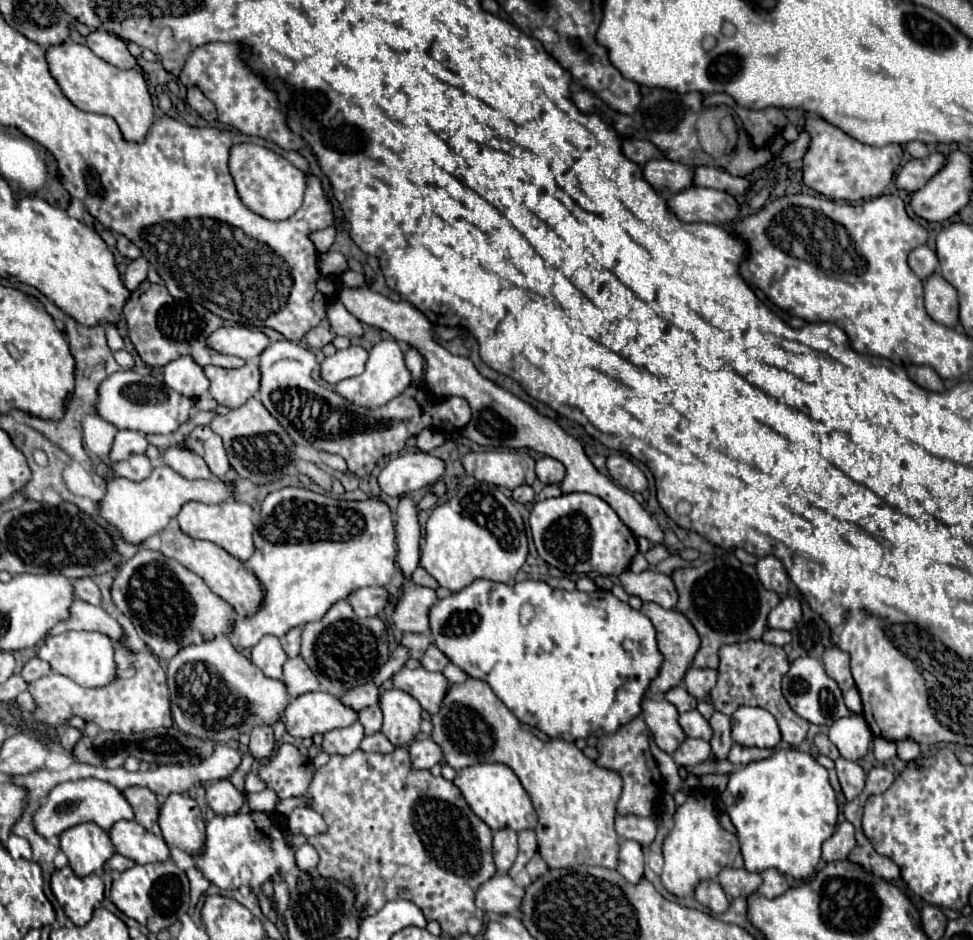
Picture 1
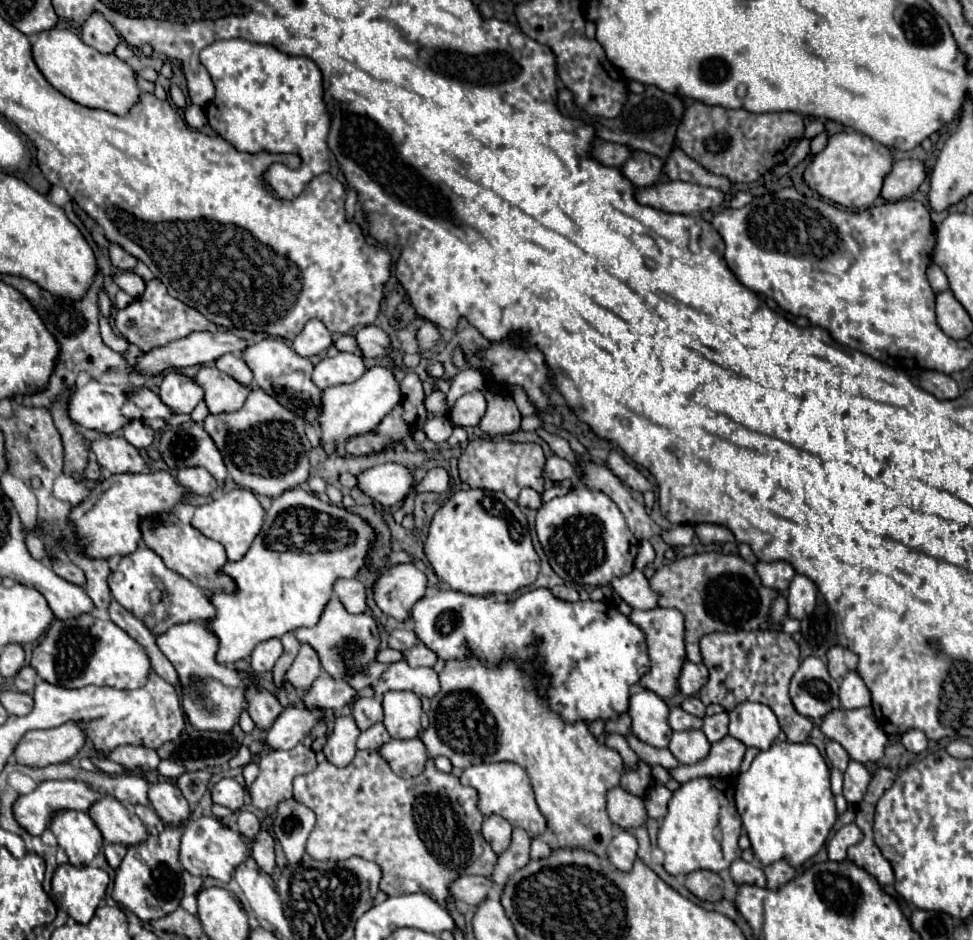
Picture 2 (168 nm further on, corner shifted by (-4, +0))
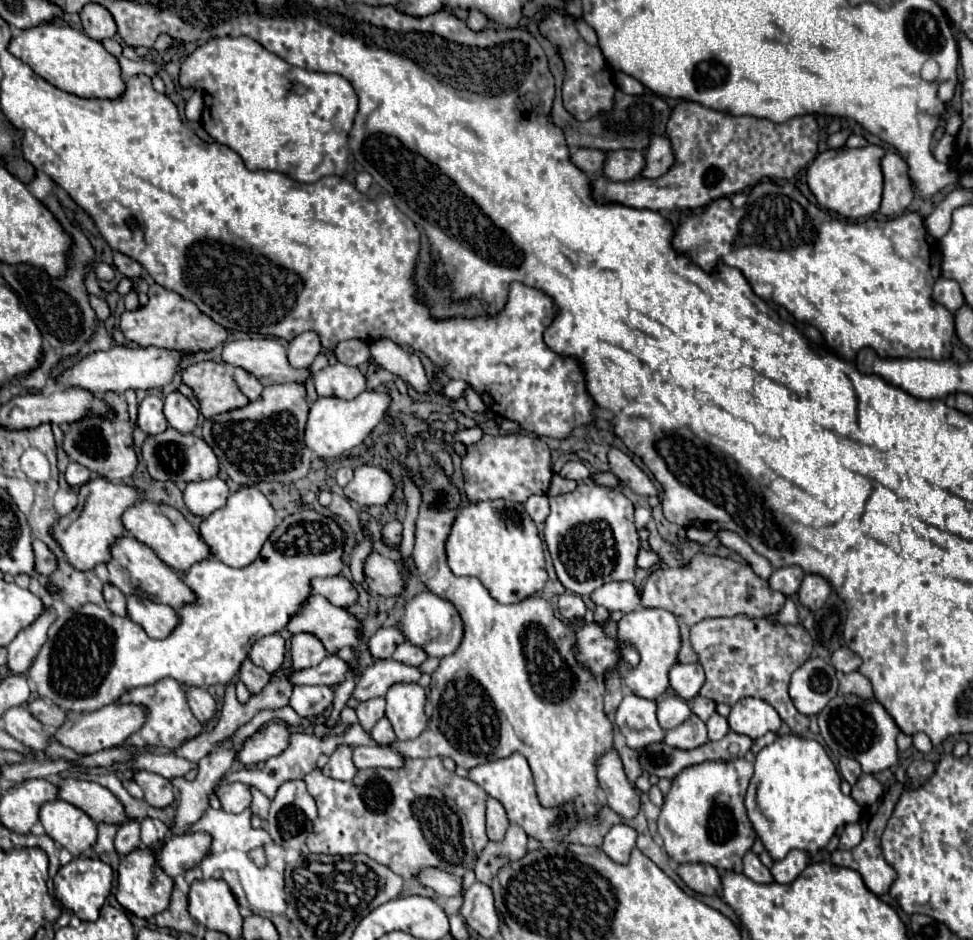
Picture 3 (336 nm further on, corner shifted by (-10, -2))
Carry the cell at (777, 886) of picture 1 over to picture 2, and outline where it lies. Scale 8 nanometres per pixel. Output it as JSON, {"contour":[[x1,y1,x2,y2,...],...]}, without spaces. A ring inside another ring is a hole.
{"contour":[[778,860,774,864,764,866,764,874,768,878,768,888,770,890,776,890,784,882,790,882,796,876,796,870,786,860]]}

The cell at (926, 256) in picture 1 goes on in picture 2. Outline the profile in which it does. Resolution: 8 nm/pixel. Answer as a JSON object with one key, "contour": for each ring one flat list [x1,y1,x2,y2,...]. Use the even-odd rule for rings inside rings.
{"contour":[[930,264,930,266,928,266,926,276,928,276,928,282,930,282,930,286,932,286,934,294,940,294,940,292,948,290,948,278,946,278,946,274,942,272,942,268,940,268,940,266]]}

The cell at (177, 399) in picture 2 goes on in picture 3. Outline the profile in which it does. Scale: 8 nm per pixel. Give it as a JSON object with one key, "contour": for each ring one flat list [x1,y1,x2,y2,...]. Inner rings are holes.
{"contour":[[178,390,170,392,164,400,164,416,168,420,168,424,184,434,192,432,198,420,198,410,196,406]]}

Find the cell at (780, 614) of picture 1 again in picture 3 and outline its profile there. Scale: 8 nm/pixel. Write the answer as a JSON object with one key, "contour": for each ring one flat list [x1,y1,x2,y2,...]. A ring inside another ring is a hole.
{"contour":[[806,574,802,580,802,586,798,590,798,600,804,608,808,608,810,612,816,612,824,606,830,592,832,590,830,590,828,580,824,580,822,576,816,576,816,574]]}

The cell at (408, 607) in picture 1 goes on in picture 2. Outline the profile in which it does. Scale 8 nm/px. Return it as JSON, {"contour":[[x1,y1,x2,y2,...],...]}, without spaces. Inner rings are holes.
{"contour":[[390,564,372,584,378,608,396,620,408,620,416,600,424,596,426,576,414,564]]}

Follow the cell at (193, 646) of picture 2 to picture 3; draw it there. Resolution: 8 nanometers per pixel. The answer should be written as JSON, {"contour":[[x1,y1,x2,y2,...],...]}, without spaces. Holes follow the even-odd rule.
{"contour":[[130,594,128,598,128,616,138,622,148,636,154,640,162,640,162,636,170,636,174,632,174,624,178,624,178,612,166,604,154,604,148,598]]}

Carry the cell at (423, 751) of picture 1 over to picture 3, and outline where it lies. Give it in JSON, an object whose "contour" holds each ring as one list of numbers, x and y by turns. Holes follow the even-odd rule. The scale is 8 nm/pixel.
{"contour":[[358,746,354,748,354,764,356,768,402,768,406,758,402,752,394,750,392,746]]}

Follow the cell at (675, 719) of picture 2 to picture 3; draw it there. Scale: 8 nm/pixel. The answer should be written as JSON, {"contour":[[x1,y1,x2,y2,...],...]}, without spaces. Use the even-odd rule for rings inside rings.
{"contour":[[662,696,658,700,658,722,664,730,684,724,686,720,690,720,690,716,692,716,692,710,678,696]]}

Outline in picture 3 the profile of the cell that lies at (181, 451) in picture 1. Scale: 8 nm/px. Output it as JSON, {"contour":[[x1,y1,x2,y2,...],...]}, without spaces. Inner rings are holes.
{"contour":[[220,478,188,482,184,490,184,502,192,514,206,518,214,510,222,508,228,498,228,486]]}

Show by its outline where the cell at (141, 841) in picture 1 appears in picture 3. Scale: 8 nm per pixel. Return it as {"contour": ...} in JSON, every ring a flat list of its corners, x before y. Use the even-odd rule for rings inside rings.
{"contour":[[60,780,60,798,84,810,96,824,116,824,122,826,130,820,122,808,122,802,106,788,88,780]]}

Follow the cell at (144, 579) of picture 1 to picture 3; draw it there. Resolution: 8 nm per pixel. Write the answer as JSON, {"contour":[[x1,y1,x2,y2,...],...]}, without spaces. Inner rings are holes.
{"contour":[[122,536,120,540,116,540,116,544,112,546,108,572,108,582,120,588,126,596,130,596,130,592,142,592,142,596,150,596,150,600,154,600,156,604,170,604,174,610,182,608,182,604,194,604,194,592,190,592,190,588,182,584,182,578,168,564,158,560,158,556,154,556,154,552,146,548,146,544,134,540,132,536]]}

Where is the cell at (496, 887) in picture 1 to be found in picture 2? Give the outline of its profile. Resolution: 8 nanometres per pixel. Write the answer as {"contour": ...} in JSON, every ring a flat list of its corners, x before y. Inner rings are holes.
{"contour":[[460,876,456,878,448,892,454,900,462,900,470,906,478,906,484,900,484,894,488,894,492,882,488,882,488,878,484,876]]}

